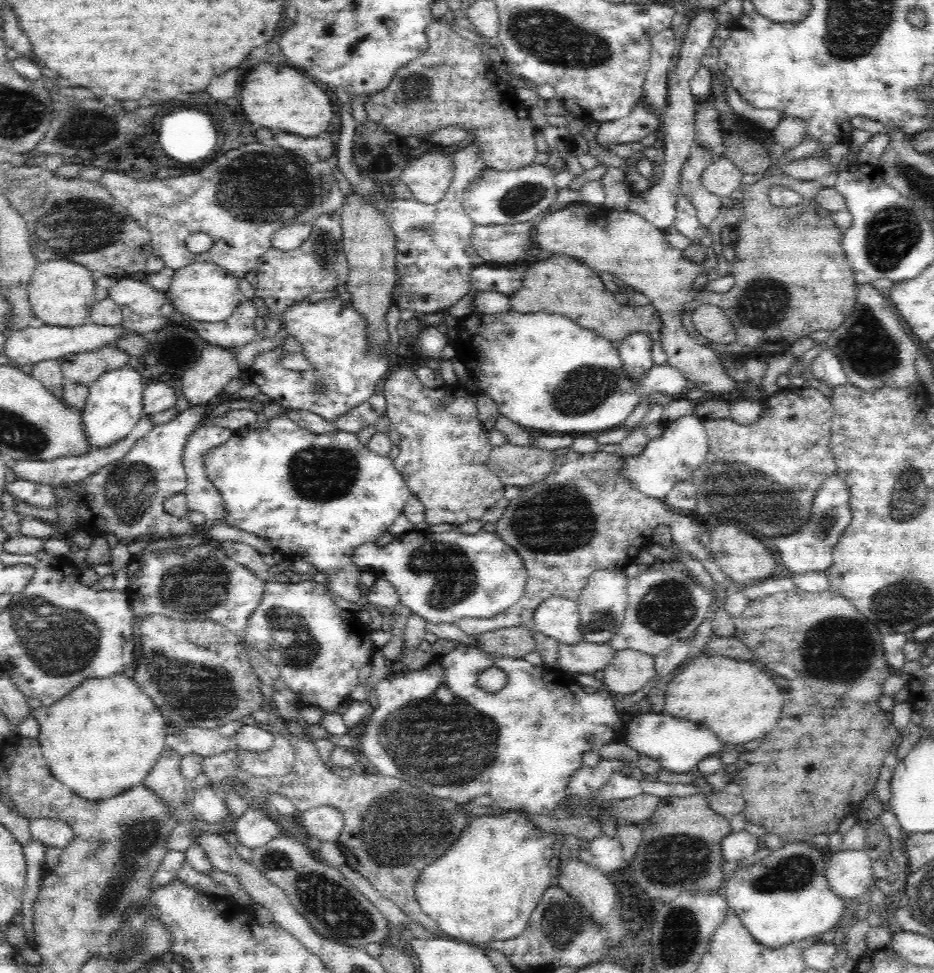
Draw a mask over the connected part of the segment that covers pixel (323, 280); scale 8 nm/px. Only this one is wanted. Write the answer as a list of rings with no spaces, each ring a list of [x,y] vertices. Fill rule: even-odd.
[[[321,214],[312,223],[314,232],[299,248],[280,251],[272,248],[262,256],[255,272],[258,283],[254,294],[264,301],[268,310],[283,320],[285,312],[296,303],[308,299],[313,292],[334,291],[336,286],[345,284],[349,274],[344,255],[341,214]]]

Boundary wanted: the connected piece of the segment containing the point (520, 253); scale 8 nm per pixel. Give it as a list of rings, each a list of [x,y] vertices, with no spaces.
[[[520,224],[518,226],[479,226],[473,229],[471,244],[476,249],[477,254],[486,262],[490,263],[514,263],[523,259],[526,250],[532,247],[531,231],[535,225]]]

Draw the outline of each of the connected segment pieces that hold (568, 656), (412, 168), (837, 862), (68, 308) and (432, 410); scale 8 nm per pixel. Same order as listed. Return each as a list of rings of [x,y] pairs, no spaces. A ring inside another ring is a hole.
[[[582,641],[580,644],[567,645],[558,644],[558,650],[556,650],[556,664],[563,672],[570,674],[590,674],[594,675],[597,670],[605,668],[606,664],[612,660],[616,652],[612,651],[612,647],[608,643],[596,644],[586,641]]]
[[[440,145],[440,148],[434,148],[432,152],[408,163],[399,181],[410,188],[413,200],[436,206],[448,194],[454,172],[452,160],[453,157],[442,154]]]
[[[863,849],[831,852],[826,861],[828,884],[838,896],[852,901],[869,890],[874,873]]]
[[[50,260],[34,270],[28,285],[29,303],[32,312],[44,325],[76,327],[90,320],[95,299],[93,273],[83,265],[68,260]]]
[[[398,369],[392,372],[390,385],[386,387],[385,397],[387,400],[387,407],[385,415],[388,416],[391,422],[391,429],[396,430],[400,434],[401,441],[399,443],[399,455],[393,460],[393,465],[398,469],[398,472],[402,474],[406,485],[410,488],[411,492],[421,500],[421,503],[425,508],[425,521],[428,524],[442,524],[442,522],[448,522],[448,524],[464,524],[468,520],[479,519],[496,500],[500,500],[504,496],[505,485],[501,484],[501,481],[496,477],[496,473],[493,473],[487,467],[487,460],[490,456],[492,447],[488,443],[486,437],[486,430],[482,426],[478,416],[477,409],[477,391],[473,391],[472,388],[466,387],[462,382],[454,382],[451,384],[444,383],[437,389],[427,388],[420,383],[420,380],[416,377],[416,374],[412,370]]]

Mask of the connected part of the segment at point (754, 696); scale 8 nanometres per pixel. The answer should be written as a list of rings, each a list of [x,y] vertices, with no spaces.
[[[727,656],[693,659],[666,689],[664,712],[677,720],[704,724],[728,746],[744,745],[763,738],[779,722],[784,697],[771,677],[750,661]]]

